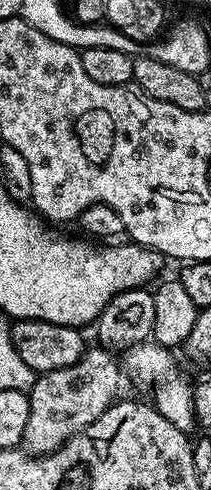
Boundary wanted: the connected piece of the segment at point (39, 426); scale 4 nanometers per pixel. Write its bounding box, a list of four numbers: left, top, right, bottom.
[21,345,124,457]

